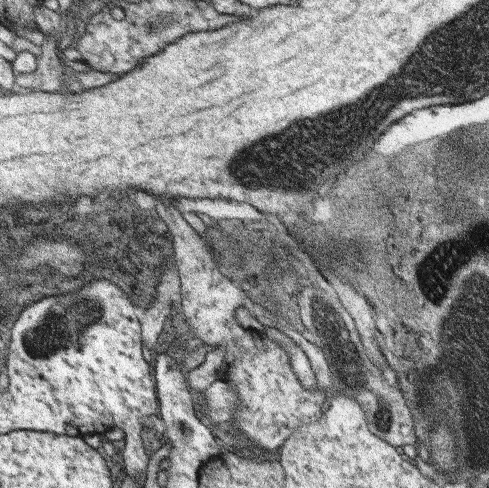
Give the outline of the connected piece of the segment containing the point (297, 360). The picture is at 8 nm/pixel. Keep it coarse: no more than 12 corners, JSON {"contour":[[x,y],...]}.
{"contour":[[267,327],[271,338],[288,353],[303,388],[316,391],[317,380],[304,352],[280,330]]}

